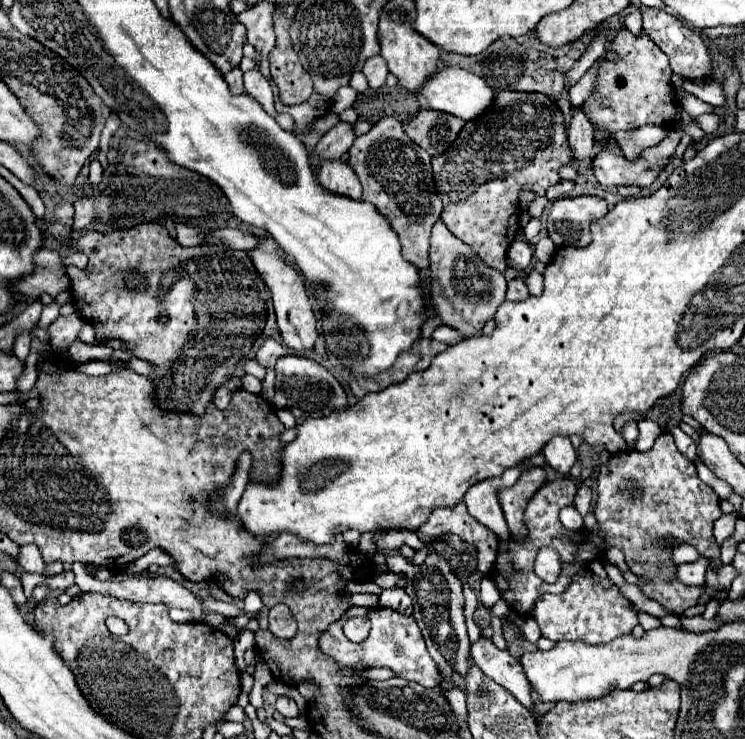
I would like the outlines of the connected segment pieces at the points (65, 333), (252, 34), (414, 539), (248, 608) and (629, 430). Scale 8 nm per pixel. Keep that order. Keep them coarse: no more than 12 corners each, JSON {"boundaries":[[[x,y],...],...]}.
{"boundaries":[[[77,314],[59,316],[47,330],[49,344],[67,350],[83,328]],[[273,4],[247,8],[237,20],[267,62],[275,46]],[[411,530],[375,534],[377,550],[419,550],[425,542]],[[249,592],[243,602],[245,614],[255,614],[263,606],[257,592]],[[627,422],[621,428],[621,438],[629,448],[637,444],[637,422]]]}

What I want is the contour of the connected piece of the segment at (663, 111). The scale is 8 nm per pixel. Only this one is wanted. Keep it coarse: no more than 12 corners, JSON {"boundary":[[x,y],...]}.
{"boundary":[[621,28],[581,104],[595,140],[675,128],[669,58]]}

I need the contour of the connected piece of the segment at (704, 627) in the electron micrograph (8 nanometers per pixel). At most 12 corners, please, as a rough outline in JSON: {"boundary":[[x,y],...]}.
{"boundary":[[703,616],[685,618],[681,624],[689,632],[697,634],[715,630],[723,624],[717,618],[705,620]]}

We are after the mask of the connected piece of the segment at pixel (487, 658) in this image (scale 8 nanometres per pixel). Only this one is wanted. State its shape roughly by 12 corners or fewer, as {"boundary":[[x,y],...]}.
{"boundary":[[479,638],[471,654],[479,668],[533,708],[531,684],[509,650]]}

